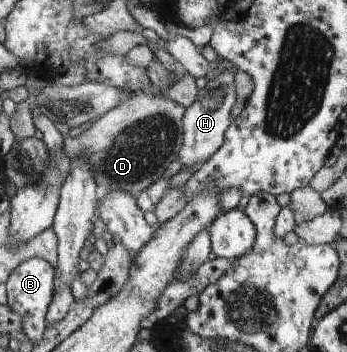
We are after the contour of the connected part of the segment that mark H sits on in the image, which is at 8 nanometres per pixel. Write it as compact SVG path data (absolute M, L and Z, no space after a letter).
M224 70L199 89L198 99L187 108L184 116L184 143L179 155L182 169L194 163L206 162L224 145L224 135L232 125L232 109L236 105L236 81L234 73Z

